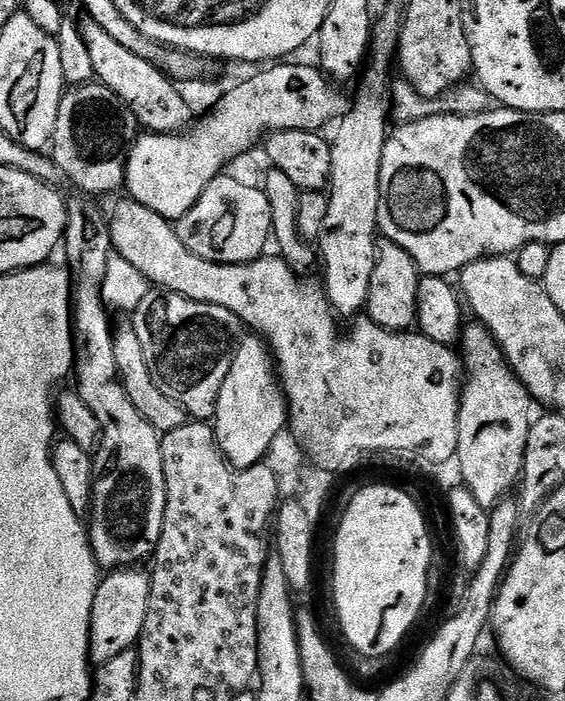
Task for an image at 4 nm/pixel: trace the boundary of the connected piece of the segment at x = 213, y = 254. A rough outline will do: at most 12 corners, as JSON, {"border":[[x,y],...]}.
{"border":[[229,174],[178,222],[198,258],[249,264],[273,239],[263,187]]}

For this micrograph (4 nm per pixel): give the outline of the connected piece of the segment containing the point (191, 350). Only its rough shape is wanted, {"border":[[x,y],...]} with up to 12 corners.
{"border":[[149,290],[134,327],[158,390],[211,421],[240,319]]}

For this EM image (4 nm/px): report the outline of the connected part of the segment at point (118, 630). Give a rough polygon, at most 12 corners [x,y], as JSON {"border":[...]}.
{"border":[[135,567],[101,579],[88,658],[110,662],[137,647],[151,575]]}

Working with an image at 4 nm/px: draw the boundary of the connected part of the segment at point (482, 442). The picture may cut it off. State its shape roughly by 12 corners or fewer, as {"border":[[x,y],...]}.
{"border":[[487,328],[462,333],[463,487],[517,487],[534,401]]}

